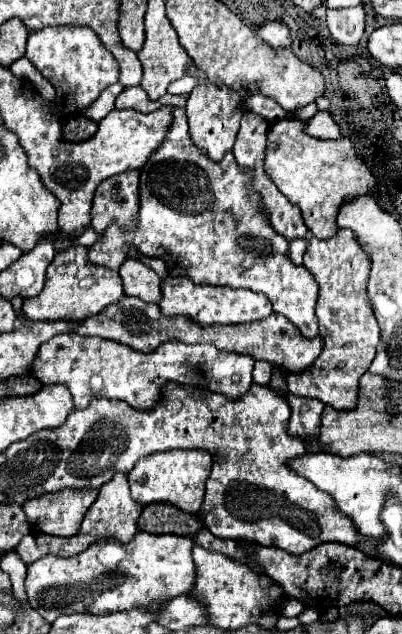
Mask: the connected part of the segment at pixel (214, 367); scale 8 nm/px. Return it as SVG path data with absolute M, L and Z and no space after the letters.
M57 334L41 344L41 352L35 358L41 364L39 374L33 370L37 380L43 384L65 384L71 388L75 408L87 408L93 398L117 398L125 400L137 410L151 410L161 402L161 388L167 382L201 386L211 392L219 392L229 400L239 400L245 396L253 384L251 372L255 360L237 352L221 352L213 344L183 344L165 342L155 352L143 354L131 346L119 344L115 340L105 340L97 336L75 336Z

